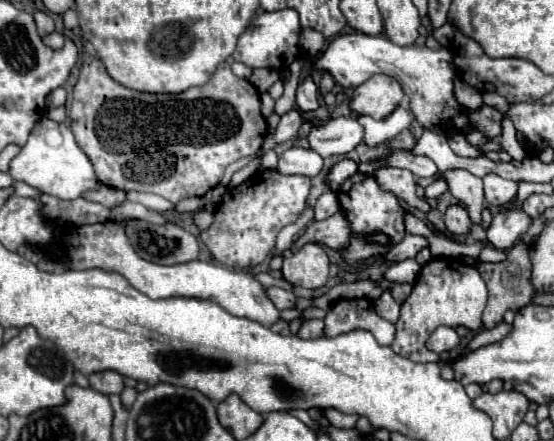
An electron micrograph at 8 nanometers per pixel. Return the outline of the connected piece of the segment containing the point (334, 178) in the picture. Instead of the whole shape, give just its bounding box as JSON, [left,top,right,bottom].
[325,157,357,191]

